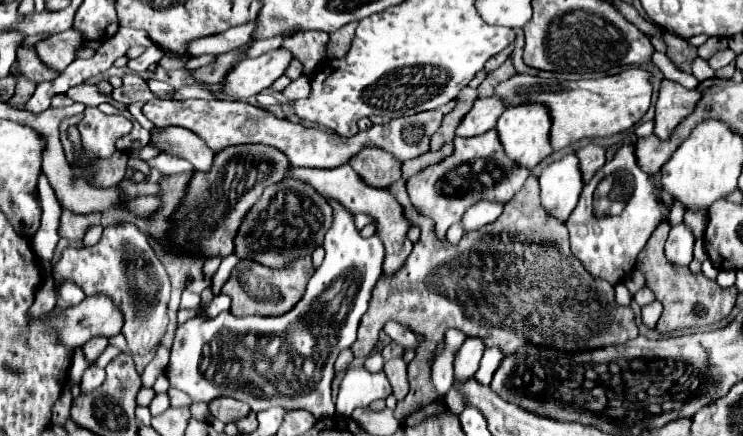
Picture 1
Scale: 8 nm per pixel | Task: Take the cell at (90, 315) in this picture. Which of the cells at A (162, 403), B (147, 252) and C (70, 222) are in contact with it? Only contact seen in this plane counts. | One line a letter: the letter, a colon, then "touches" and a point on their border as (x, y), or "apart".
A: apart
B: touches (114, 303)
C: apart

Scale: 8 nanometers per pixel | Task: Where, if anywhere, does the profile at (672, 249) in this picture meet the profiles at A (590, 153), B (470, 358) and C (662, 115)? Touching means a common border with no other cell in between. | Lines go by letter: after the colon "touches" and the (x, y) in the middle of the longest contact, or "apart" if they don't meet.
A: apart
B: apart
C: apart

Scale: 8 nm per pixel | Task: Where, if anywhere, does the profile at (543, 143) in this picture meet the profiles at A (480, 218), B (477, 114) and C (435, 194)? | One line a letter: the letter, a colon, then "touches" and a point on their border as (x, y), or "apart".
A: apart
B: touches (499, 116)
C: touches (506, 152)

